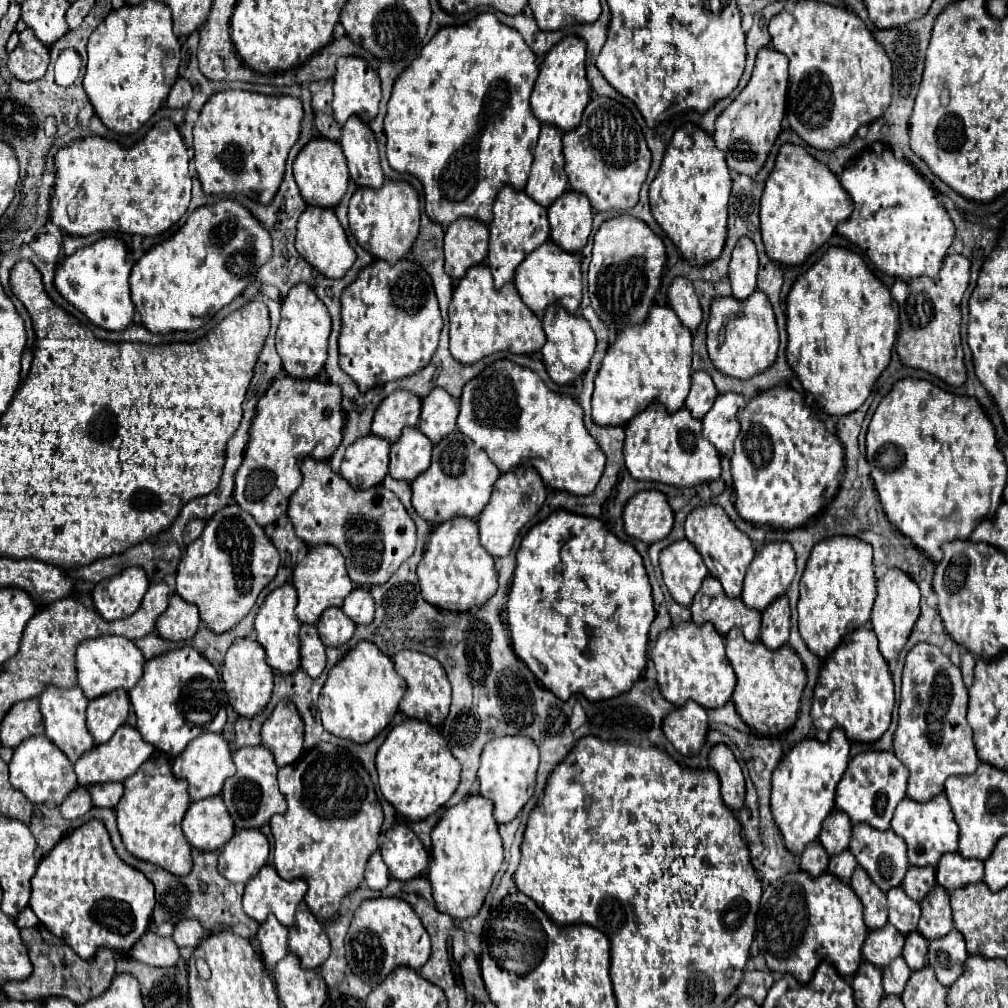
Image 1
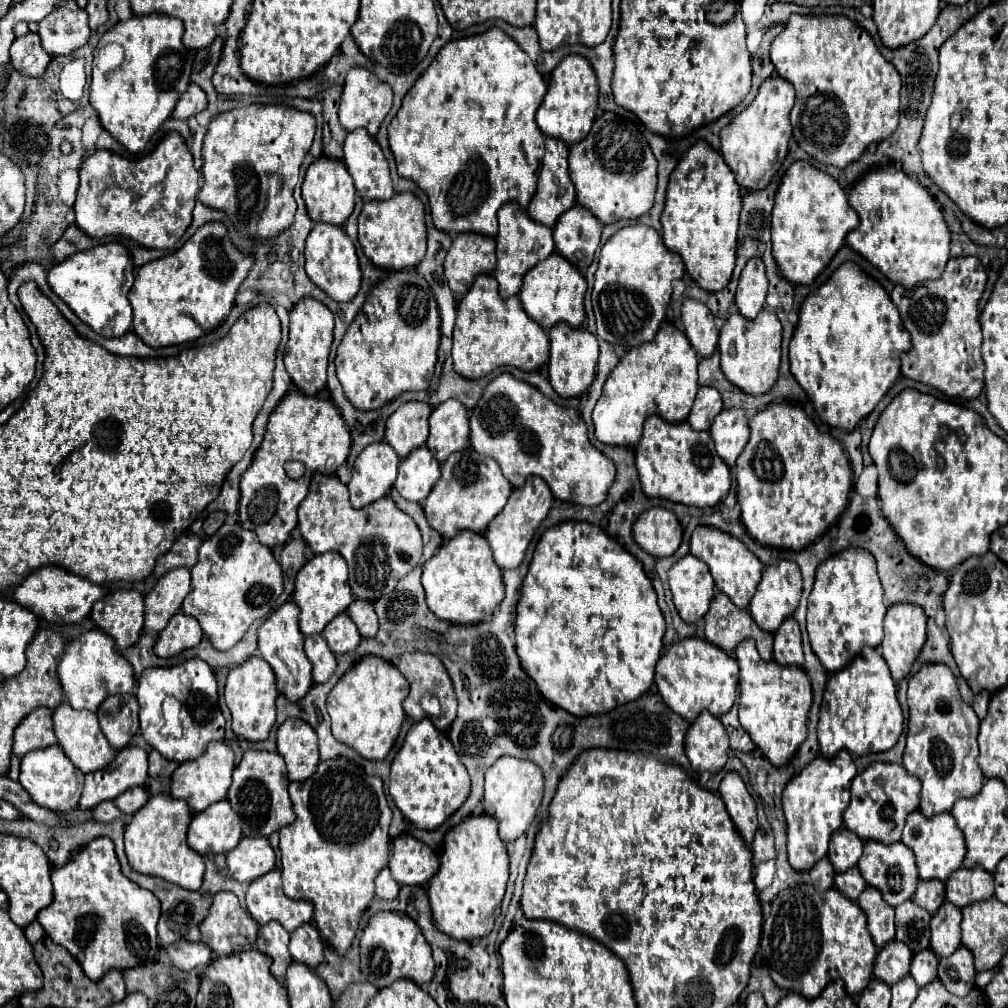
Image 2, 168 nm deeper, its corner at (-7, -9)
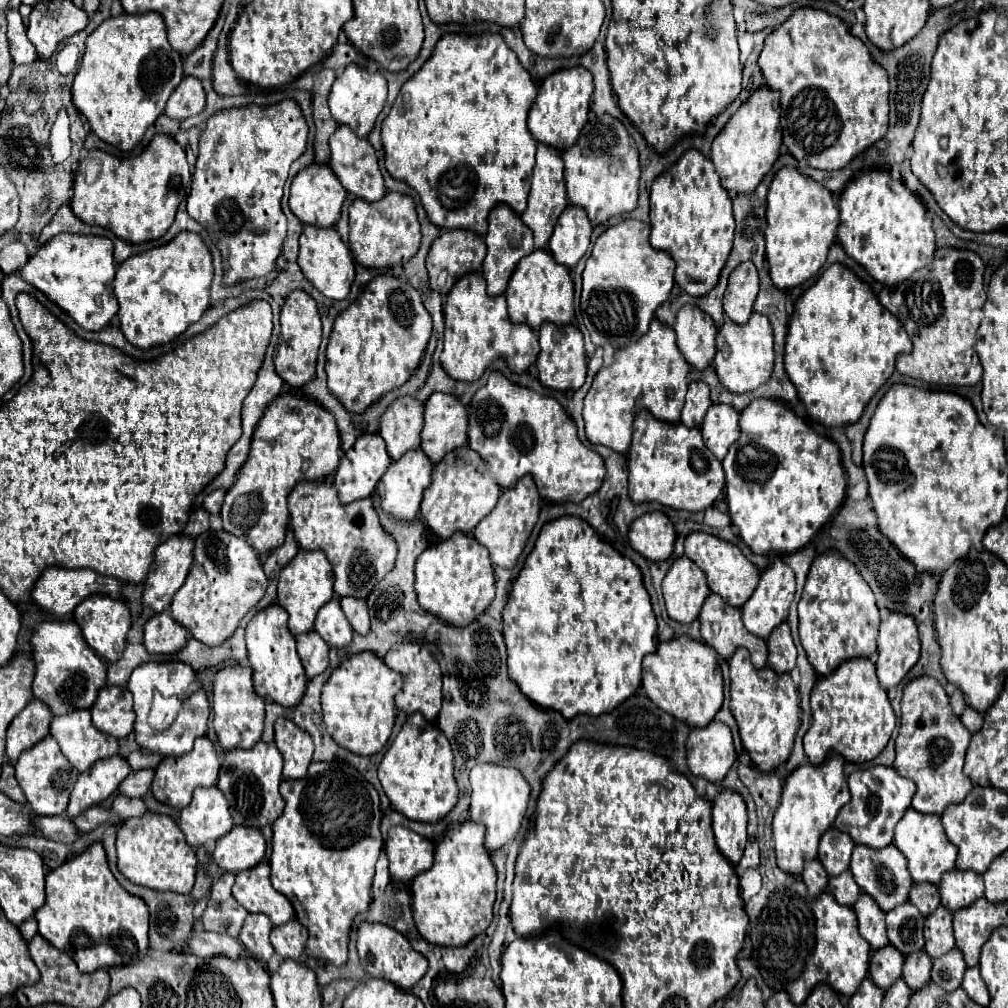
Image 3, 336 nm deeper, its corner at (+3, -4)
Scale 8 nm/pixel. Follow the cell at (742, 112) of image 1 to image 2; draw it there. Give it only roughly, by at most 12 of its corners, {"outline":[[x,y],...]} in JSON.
{"outline":[[777,74],[721,130],[721,154],[747,190],[779,172],[793,86]]}

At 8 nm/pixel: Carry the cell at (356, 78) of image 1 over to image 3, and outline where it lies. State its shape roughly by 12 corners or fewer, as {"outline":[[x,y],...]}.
{"outline":[[349,65],[333,83],[331,115],[367,137],[387,81]]}

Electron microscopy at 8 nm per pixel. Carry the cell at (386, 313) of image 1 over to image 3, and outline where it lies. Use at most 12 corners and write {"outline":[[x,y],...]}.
{"outline":[[377,275],[333,323],[329,391],[365,411],[409,381],[431,315]]}

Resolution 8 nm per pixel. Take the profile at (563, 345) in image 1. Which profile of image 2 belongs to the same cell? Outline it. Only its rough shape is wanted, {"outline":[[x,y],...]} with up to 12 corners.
{"outline":[[569,324],[551,328],[549,382],[561,398],[589,390],[597,338]]}

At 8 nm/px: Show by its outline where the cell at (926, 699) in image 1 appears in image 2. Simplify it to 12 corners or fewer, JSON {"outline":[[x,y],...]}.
{"outline":[[945,664],[909,680],[903,766],[919,810],[983,786],[979,718]]}

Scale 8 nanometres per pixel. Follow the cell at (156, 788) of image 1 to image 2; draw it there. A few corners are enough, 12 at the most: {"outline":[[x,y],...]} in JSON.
{"outline":[[167,790],[125,828],[133,870],[199,890],[205,864],[189,848],[193,814]]}

